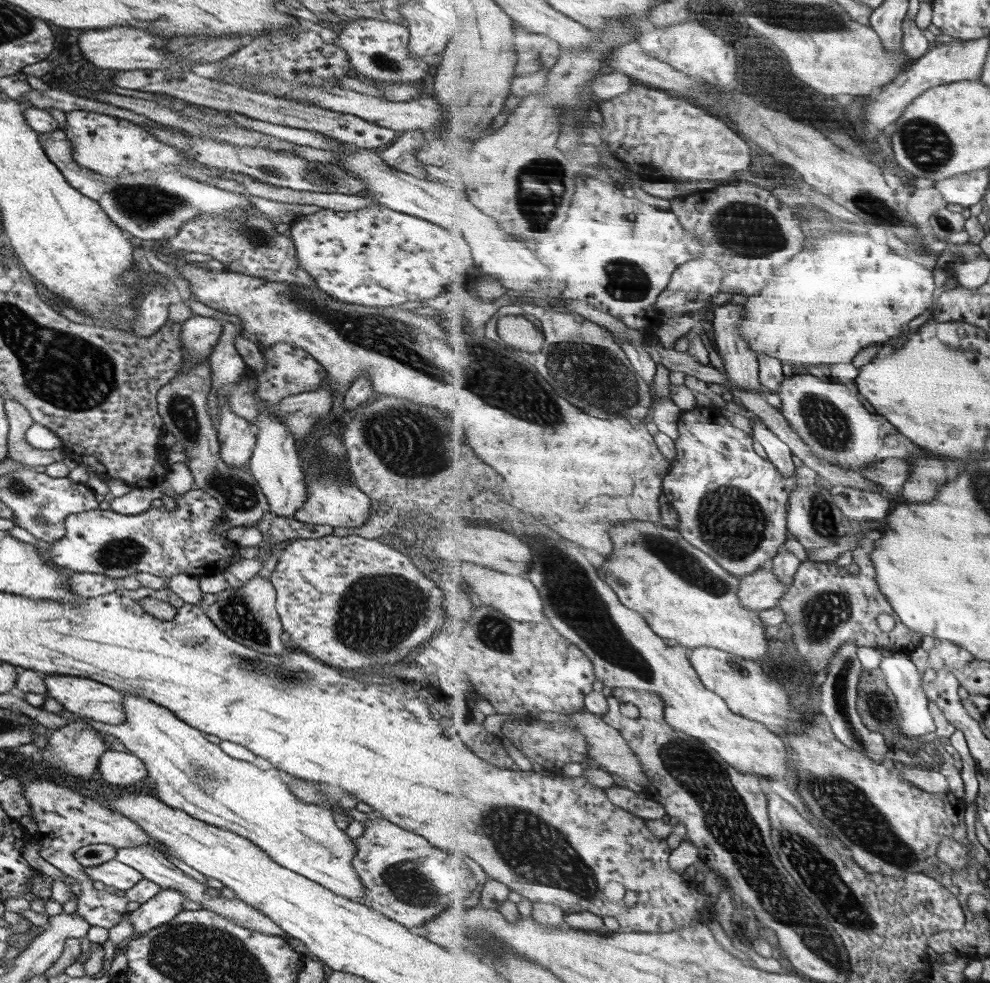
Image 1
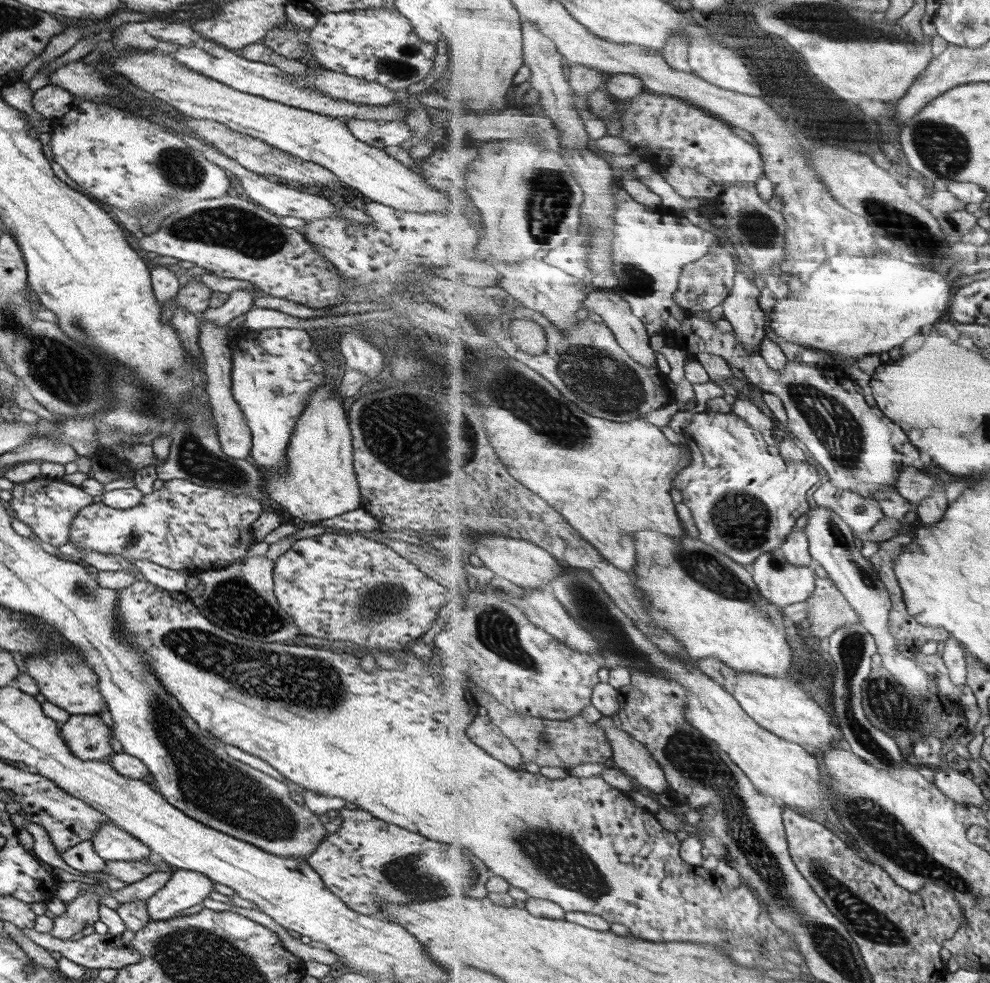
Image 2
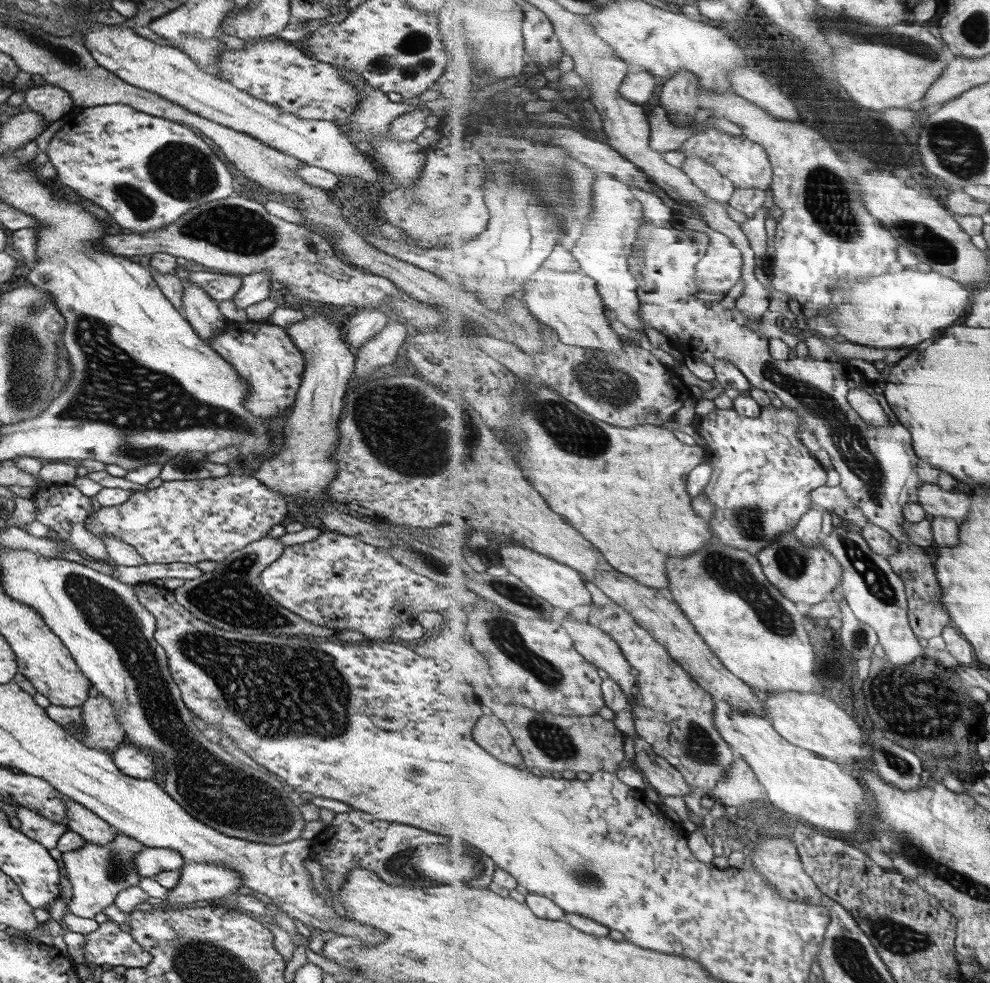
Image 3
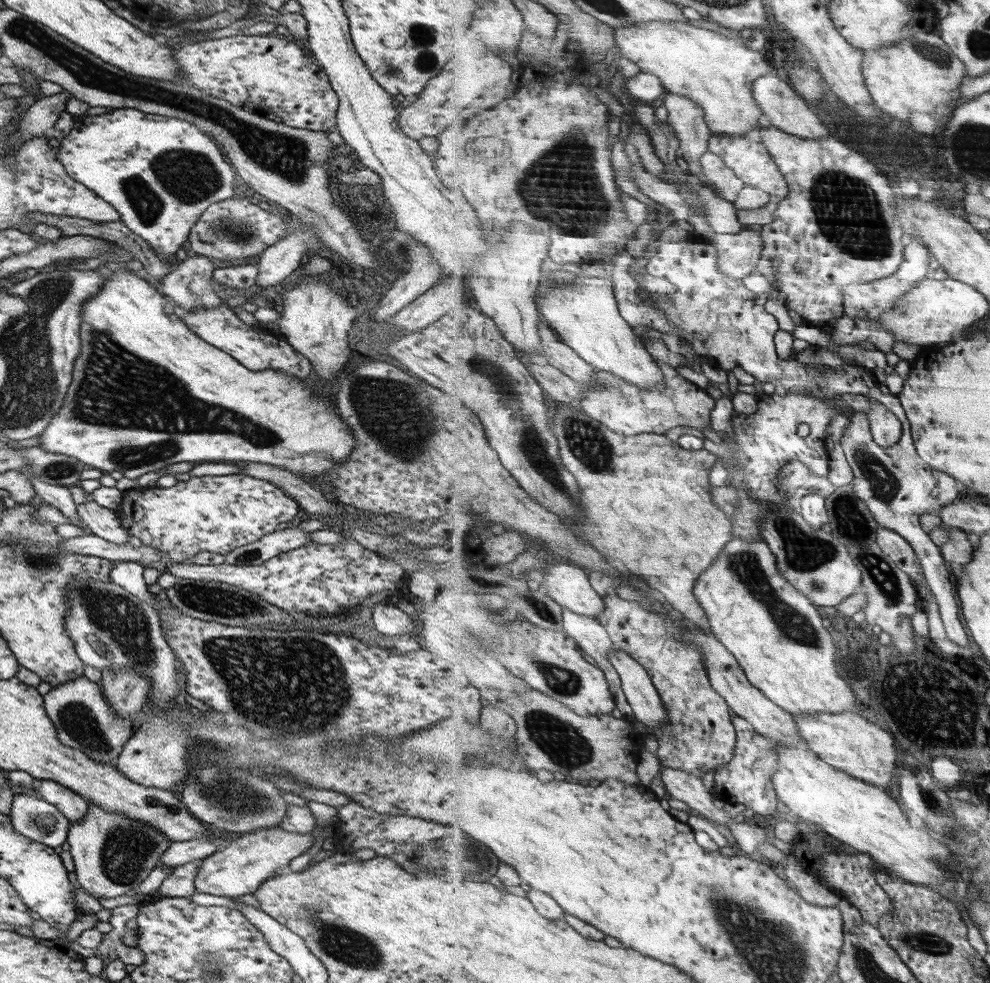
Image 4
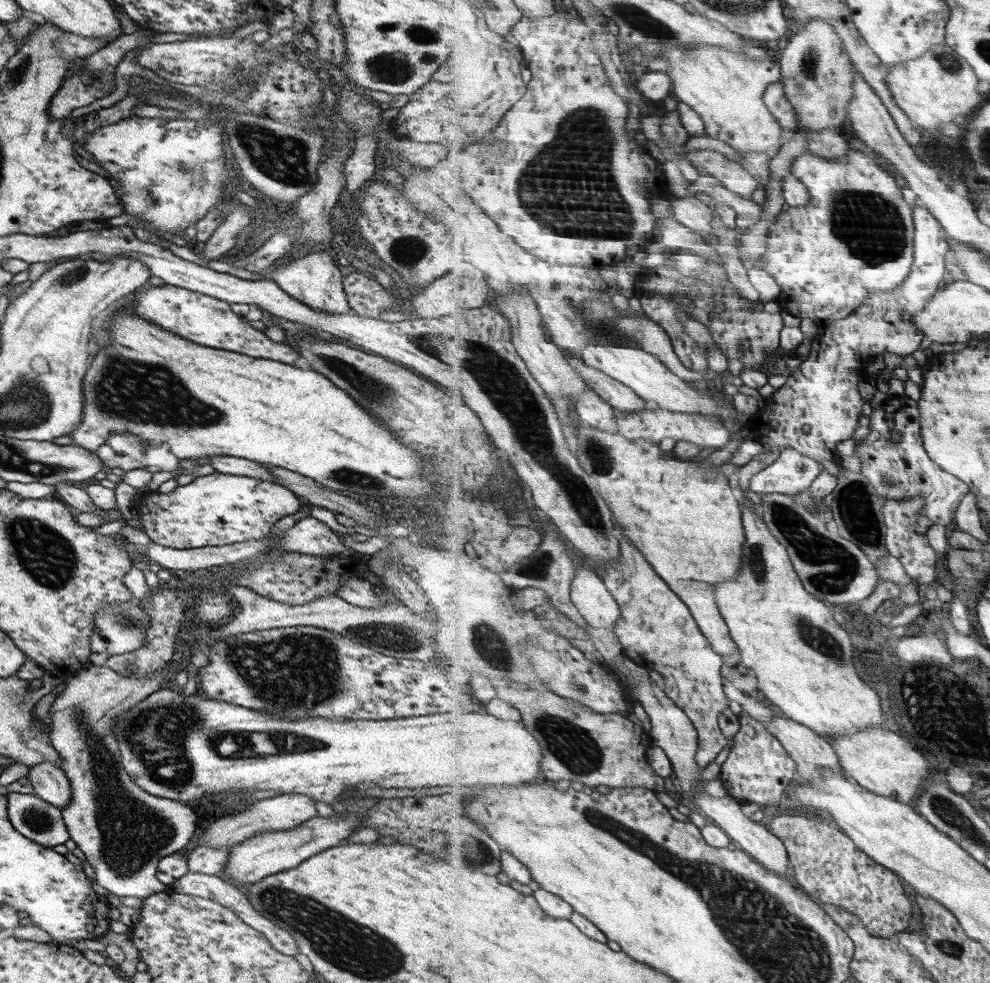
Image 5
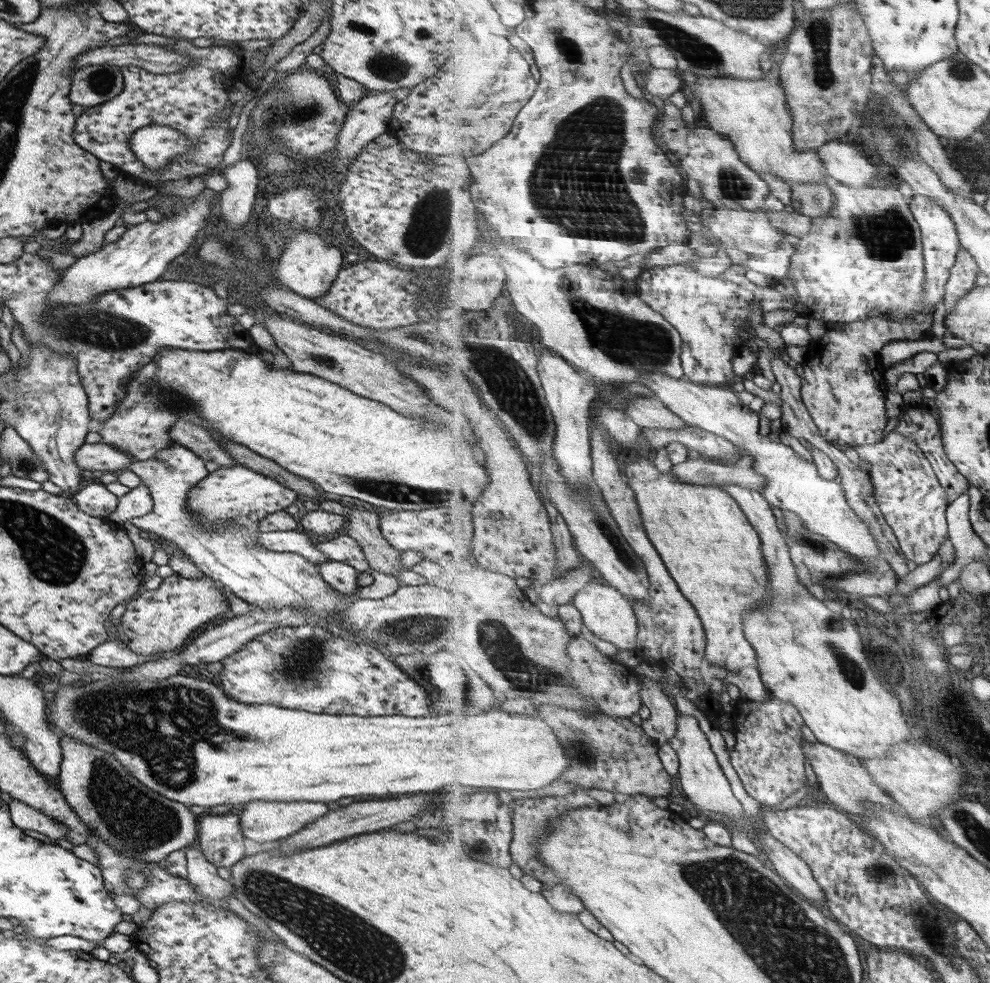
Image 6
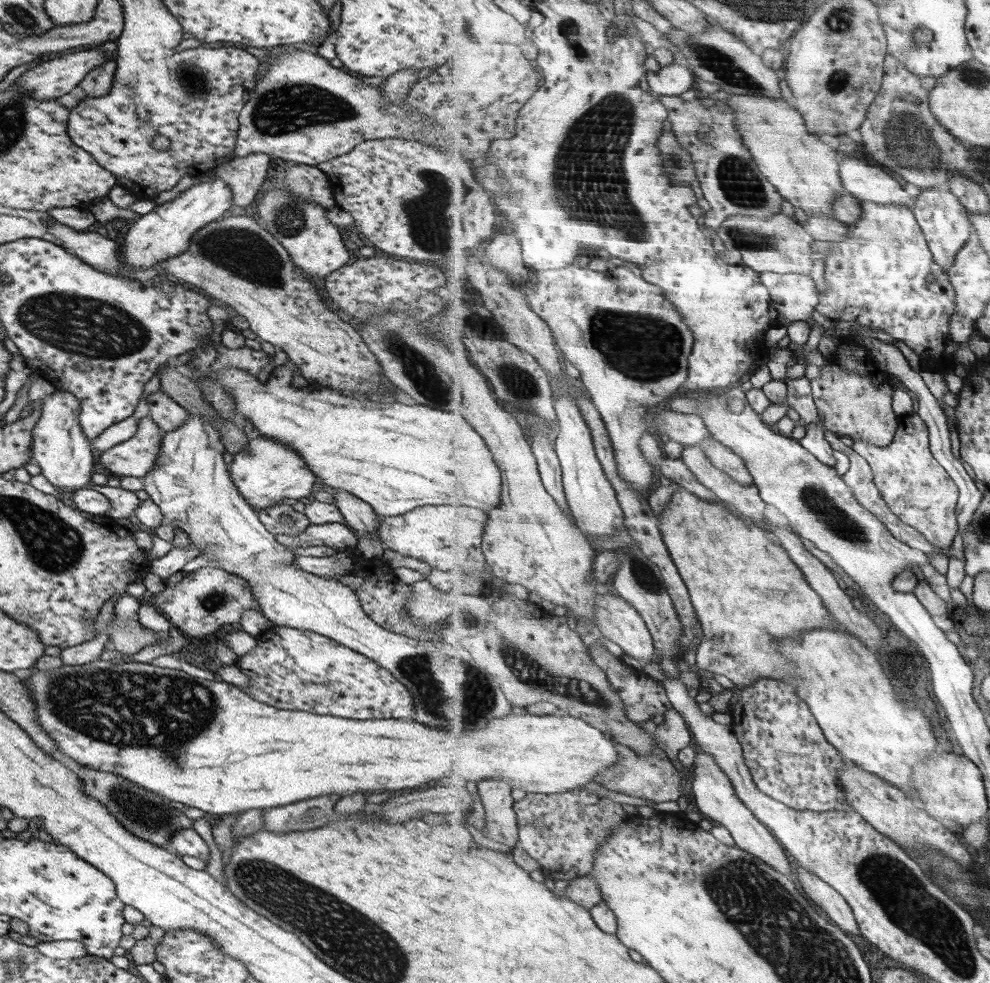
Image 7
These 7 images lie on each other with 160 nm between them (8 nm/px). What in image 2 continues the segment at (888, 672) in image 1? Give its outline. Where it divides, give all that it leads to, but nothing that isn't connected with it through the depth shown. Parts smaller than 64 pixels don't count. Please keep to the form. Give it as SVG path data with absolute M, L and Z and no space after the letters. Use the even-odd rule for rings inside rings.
M816 506L807 513L805 530L808 532L810 546L809 552L815 563L823 566L824 570L836 582L840 591L847 597L855 612L860 616L861 624L876 638L875 646L881 656L881 663L893 676L897 676L903 686L907 686L913 694L928 695L931 685L931 676L920 668L918 663L897 652L897 640L889 628L891 616L891 593L886 582L881 578L878 570L863 556L864 542L858 541L853 536L849 521L839 517L833 510Z

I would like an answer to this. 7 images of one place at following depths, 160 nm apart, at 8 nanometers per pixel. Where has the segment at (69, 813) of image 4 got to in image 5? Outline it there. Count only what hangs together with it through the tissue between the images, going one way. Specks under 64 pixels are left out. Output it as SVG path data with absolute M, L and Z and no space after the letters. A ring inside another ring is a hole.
M48 762L33 765L26 775L37 797L62 809L70 799L70 784L58 766Z

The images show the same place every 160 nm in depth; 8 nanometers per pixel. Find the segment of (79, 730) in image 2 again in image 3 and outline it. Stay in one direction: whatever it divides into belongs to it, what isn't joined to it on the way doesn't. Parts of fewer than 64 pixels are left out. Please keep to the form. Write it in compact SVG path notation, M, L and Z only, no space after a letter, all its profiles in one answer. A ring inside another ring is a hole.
M101 693L87 697L82 708L83 740L81 744L90 749L115 749L125 740L123 727L116 717L116 710L112 702Z

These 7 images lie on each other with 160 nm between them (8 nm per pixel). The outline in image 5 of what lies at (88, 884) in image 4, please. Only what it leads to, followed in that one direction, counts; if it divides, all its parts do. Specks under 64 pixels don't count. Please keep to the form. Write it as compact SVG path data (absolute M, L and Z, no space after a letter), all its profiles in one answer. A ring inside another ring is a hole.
M165 663L158 671L143 678L123 676L103 664L89 665L85 670L72 673L65 680L63 689L48 707L51 729L48 734L50 745L60 758L60 770L70 784L69 802L60 809L70 839L79 848L90 866L93 884L105 888L107 892L135 898L147 898L161 891L168 891L168 886L156 879L158 860L171 853L183 851L183 846L191 842L195 834L195 814L191 808L168 798L151 796L133 782L120 765L117 741L112 734L115 719L123 711L129 710L136 702L159 689L167 680L172 664Z

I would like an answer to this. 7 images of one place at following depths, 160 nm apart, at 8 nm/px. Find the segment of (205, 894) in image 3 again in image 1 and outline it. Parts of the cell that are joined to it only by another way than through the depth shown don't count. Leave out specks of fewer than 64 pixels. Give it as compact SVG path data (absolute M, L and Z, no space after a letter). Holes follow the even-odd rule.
M160 889L137 909L128 912L135 936L169 922L182 910L184 900L186 898L180 890Z

